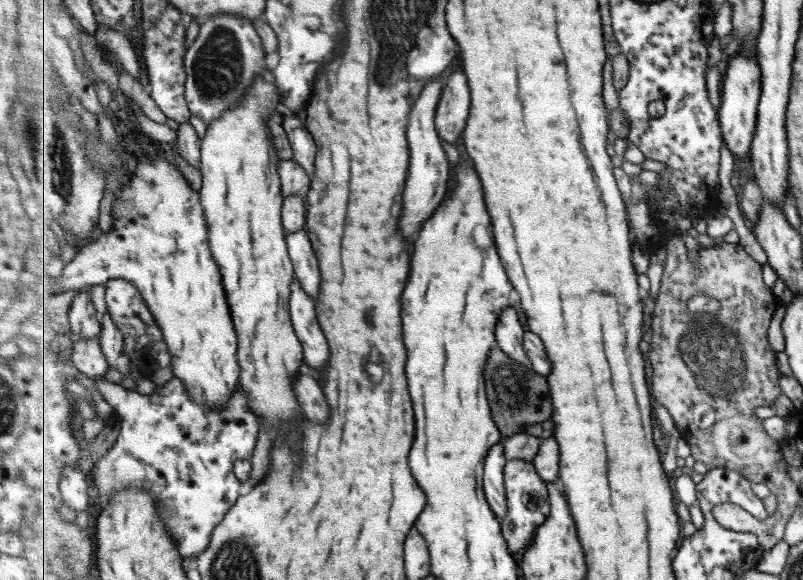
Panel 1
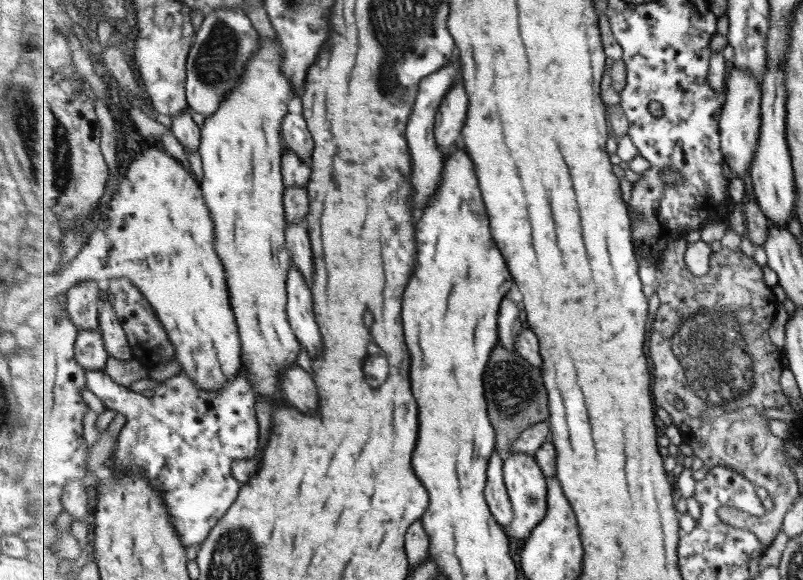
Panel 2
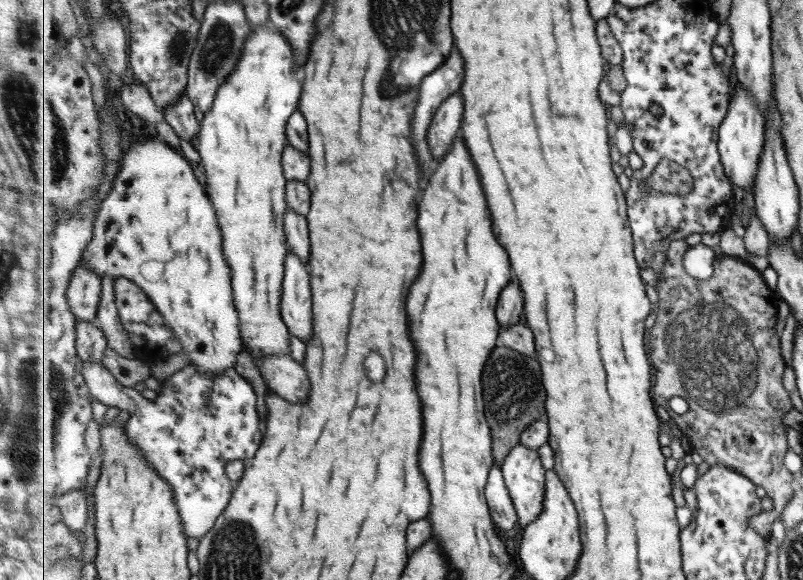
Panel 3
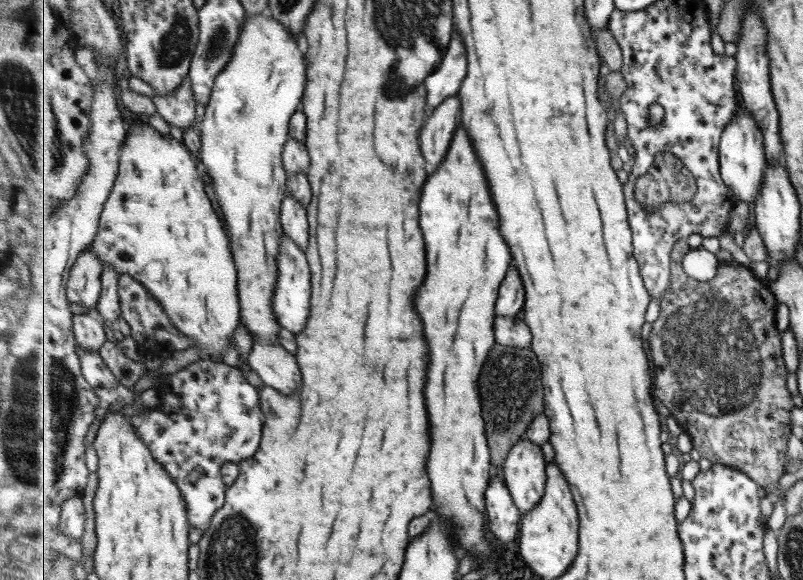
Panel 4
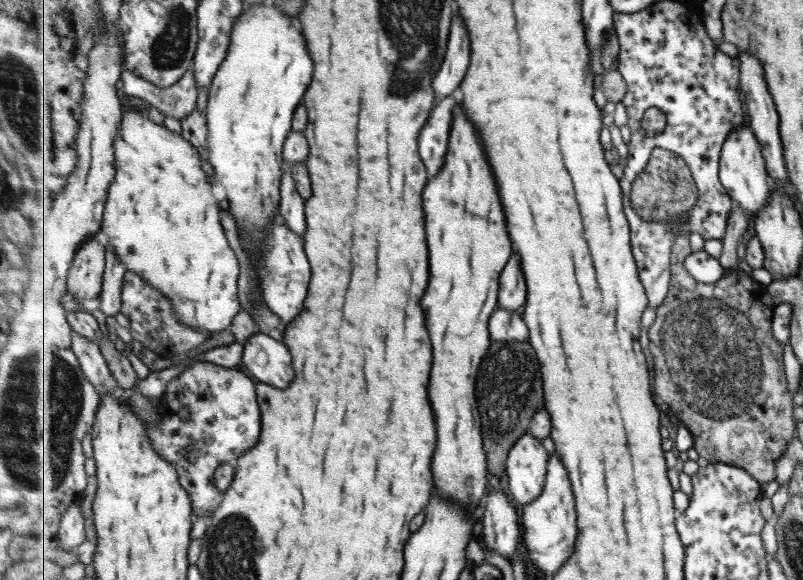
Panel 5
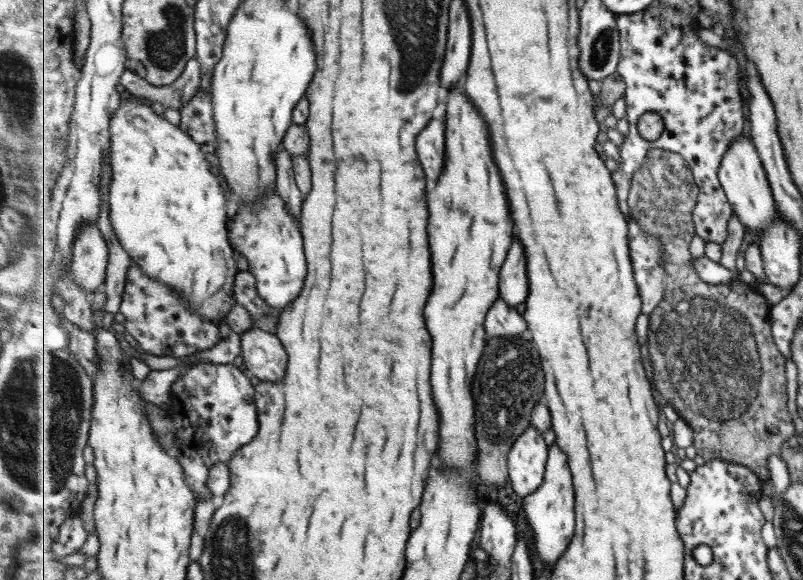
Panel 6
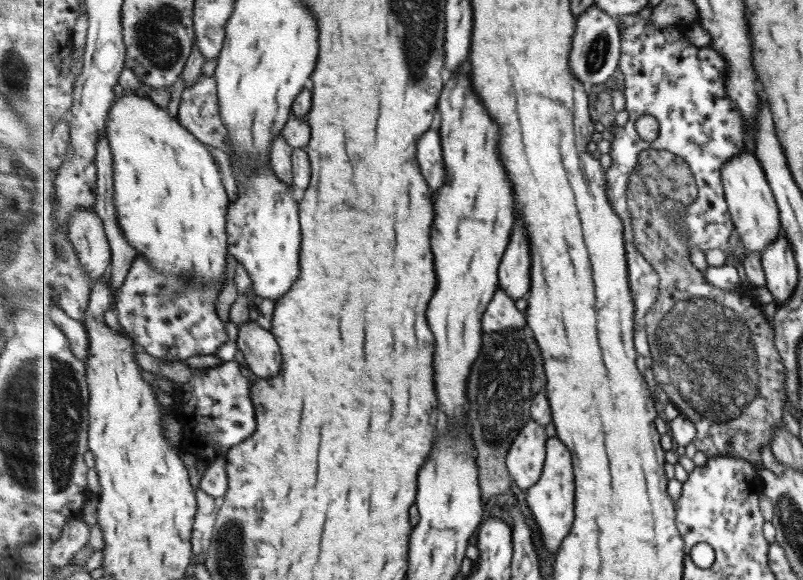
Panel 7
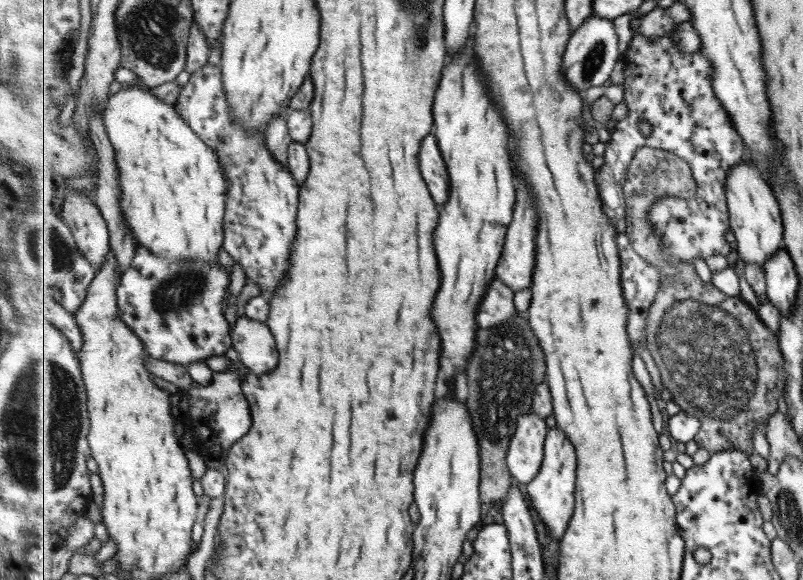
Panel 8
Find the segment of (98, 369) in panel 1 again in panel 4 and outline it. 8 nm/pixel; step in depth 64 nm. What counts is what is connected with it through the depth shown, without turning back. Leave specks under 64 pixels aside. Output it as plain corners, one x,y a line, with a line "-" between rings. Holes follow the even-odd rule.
75,311
73,316
73,328
76,342
82,348
88,348
93,352
100,352
110,338
105,334
105,328
92,314

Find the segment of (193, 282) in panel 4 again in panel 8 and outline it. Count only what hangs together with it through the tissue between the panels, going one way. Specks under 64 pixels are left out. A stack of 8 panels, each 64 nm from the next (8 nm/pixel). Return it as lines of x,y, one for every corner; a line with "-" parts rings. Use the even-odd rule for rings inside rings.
138,84
133,87
122,87
119,92
113,94
104,110
104,123
106,131
110,136
110,141
115,147
117,166
120,172
121,206
126,218
127,224
132,230
136,242
150,248
157,256
168,258
169,260
204,260
204,262
219,262
219,252
224,248
224,218
226,215
226,203
228,202
228,180
225,179
223,171
221,171
220,158
214,148
205,144
204,140
192,129
192,125
180,115
179,109
173,105
161,102
159,98
155,98
149,87

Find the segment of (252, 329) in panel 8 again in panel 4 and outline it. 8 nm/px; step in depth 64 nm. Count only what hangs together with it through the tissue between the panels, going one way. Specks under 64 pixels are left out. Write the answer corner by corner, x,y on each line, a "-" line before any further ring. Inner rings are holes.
254,343
247,362
271,390
289,396
304,385
304,376
296,356
289,354
280,344

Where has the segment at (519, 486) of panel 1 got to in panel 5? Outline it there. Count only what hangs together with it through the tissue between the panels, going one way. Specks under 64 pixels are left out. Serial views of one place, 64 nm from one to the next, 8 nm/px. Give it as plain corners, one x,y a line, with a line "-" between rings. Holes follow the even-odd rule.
528,432
508,454
508,489
517,503
531,504
543,494
548,479
549,452

